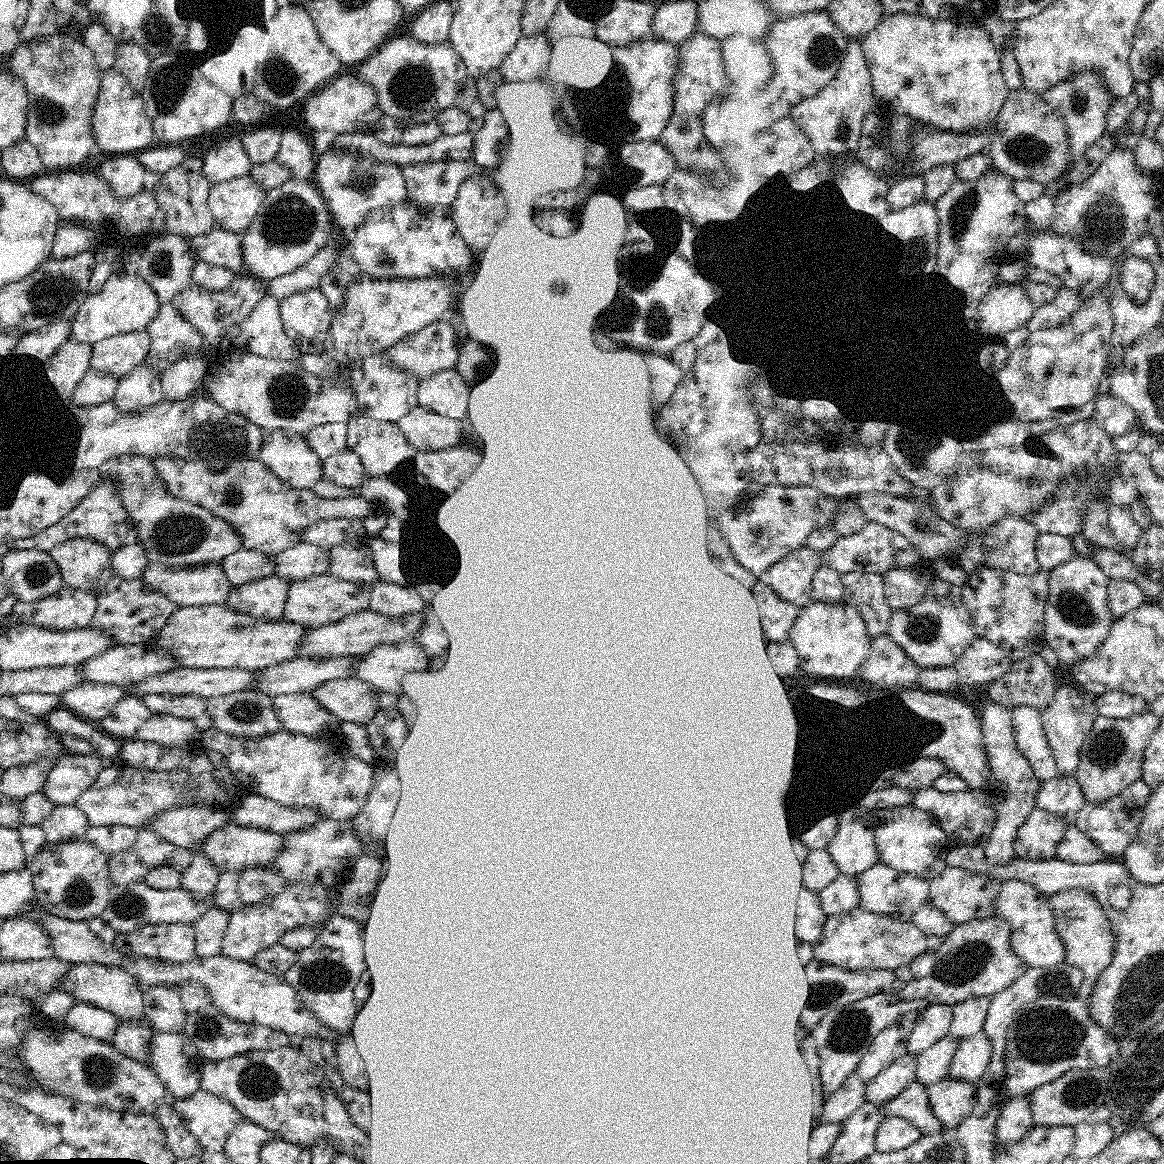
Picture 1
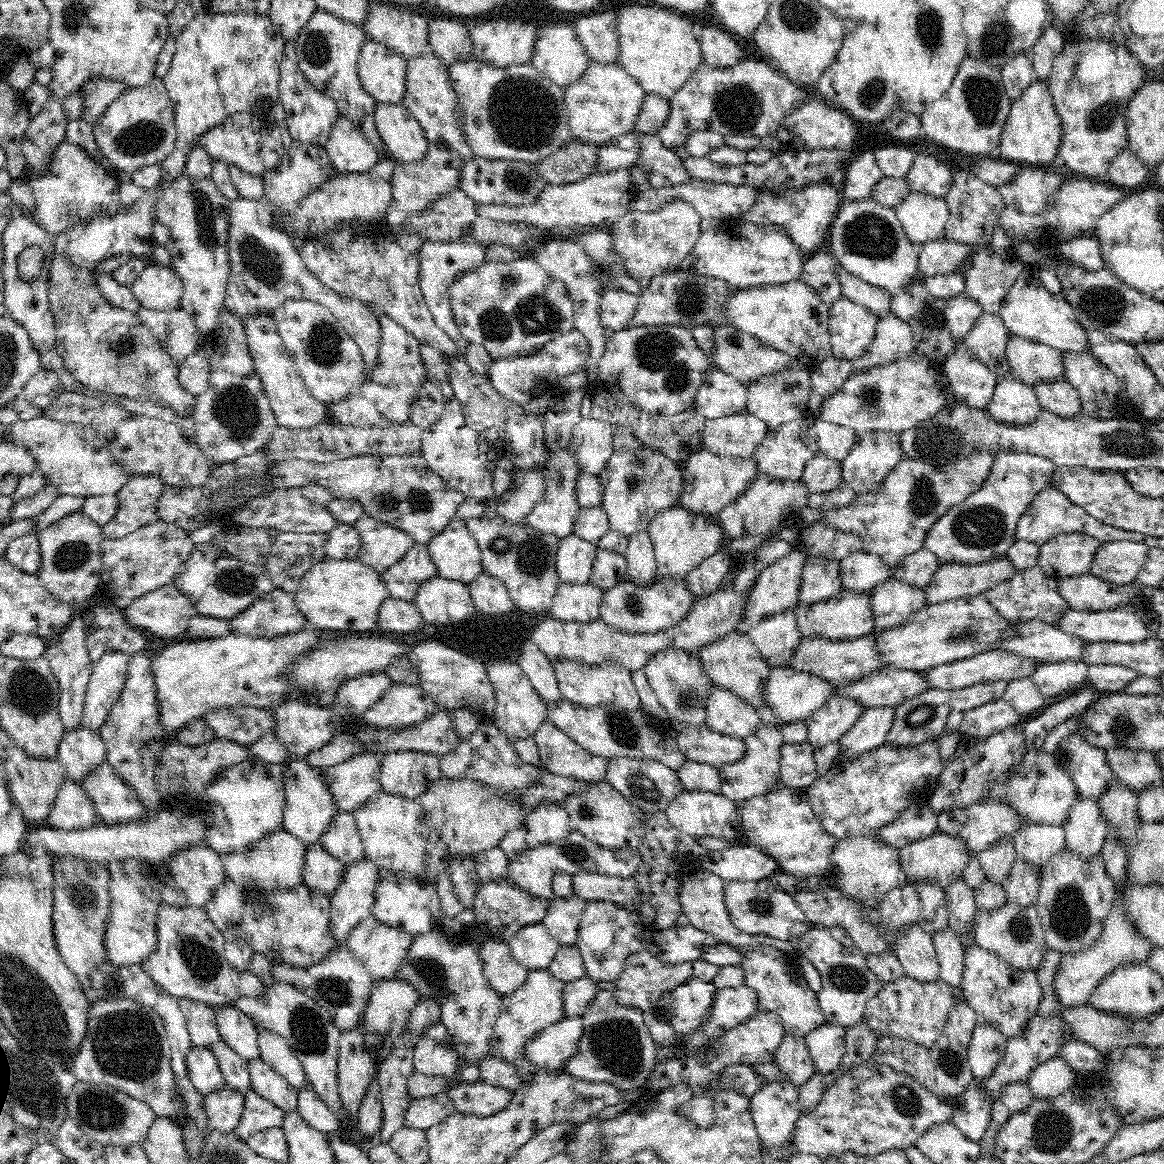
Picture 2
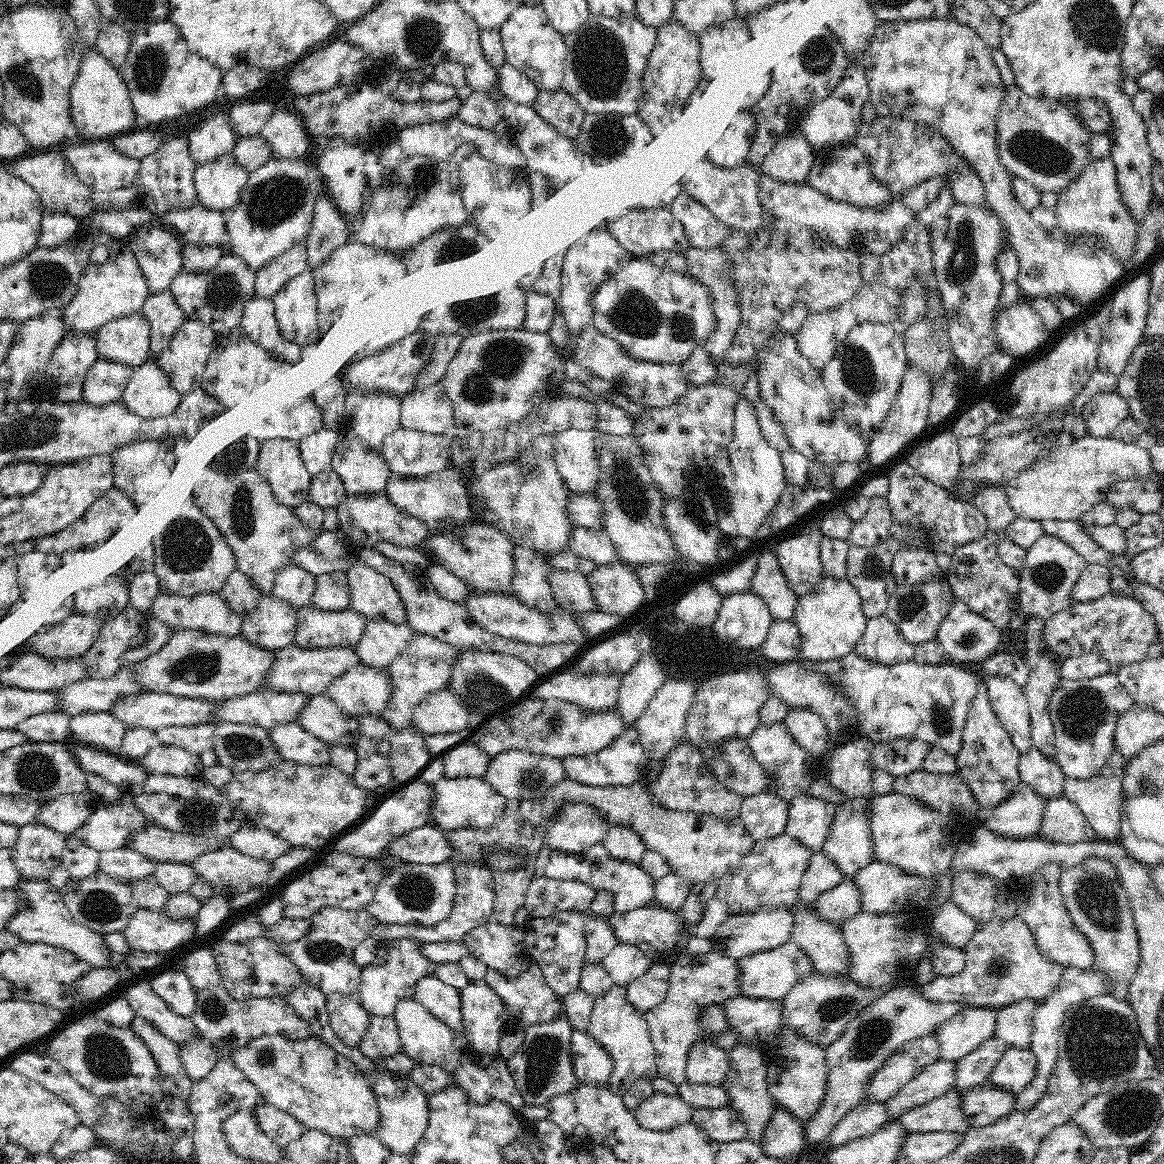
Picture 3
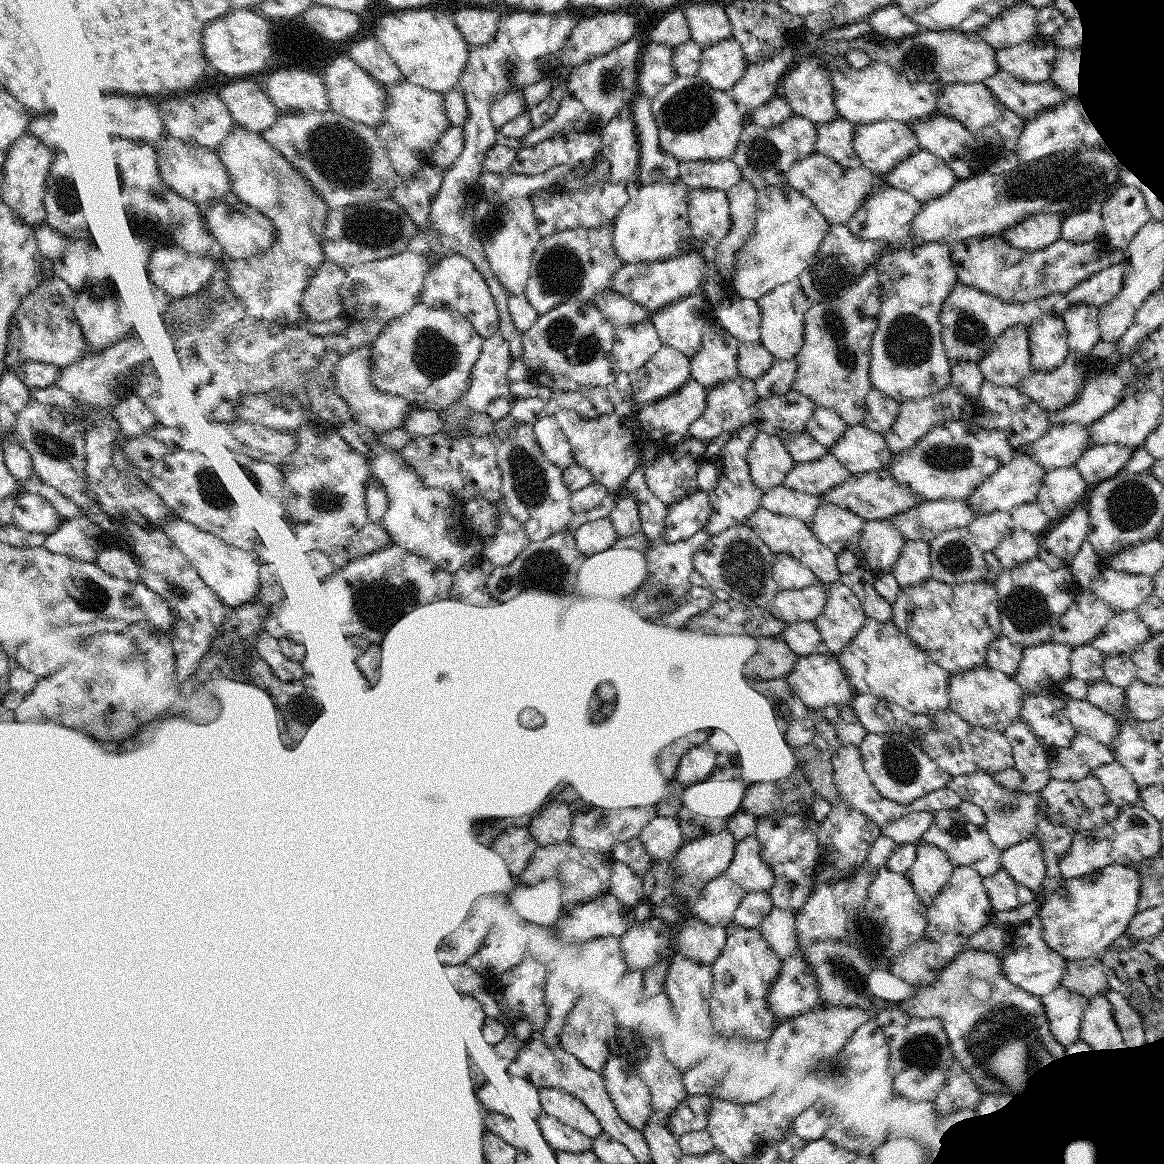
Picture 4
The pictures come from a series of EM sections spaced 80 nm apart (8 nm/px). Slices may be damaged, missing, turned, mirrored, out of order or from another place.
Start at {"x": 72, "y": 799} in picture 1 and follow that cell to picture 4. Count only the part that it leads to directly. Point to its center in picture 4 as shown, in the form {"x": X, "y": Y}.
{"x": 1147, "y": 558}

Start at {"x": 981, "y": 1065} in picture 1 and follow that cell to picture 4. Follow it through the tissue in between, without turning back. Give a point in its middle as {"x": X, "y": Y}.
{"x": 499, "y": 1154}

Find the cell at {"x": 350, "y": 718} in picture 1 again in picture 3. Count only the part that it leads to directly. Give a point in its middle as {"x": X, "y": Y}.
{"x": 321, "y": 718}

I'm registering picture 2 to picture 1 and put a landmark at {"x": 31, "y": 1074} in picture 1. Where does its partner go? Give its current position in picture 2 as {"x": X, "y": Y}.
{"x": 1115, "y": 1136}

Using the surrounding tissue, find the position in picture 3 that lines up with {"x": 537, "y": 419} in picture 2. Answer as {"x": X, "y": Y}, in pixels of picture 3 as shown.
{"x": 650, "y": 432}

